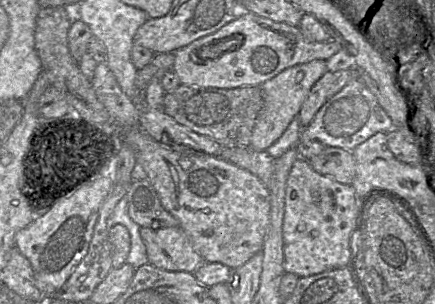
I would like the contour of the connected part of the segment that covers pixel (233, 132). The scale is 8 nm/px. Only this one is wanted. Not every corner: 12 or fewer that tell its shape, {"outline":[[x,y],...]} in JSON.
{"outline":[[180,84],[163,110],[222,144],[250,147],[260,86]]}

